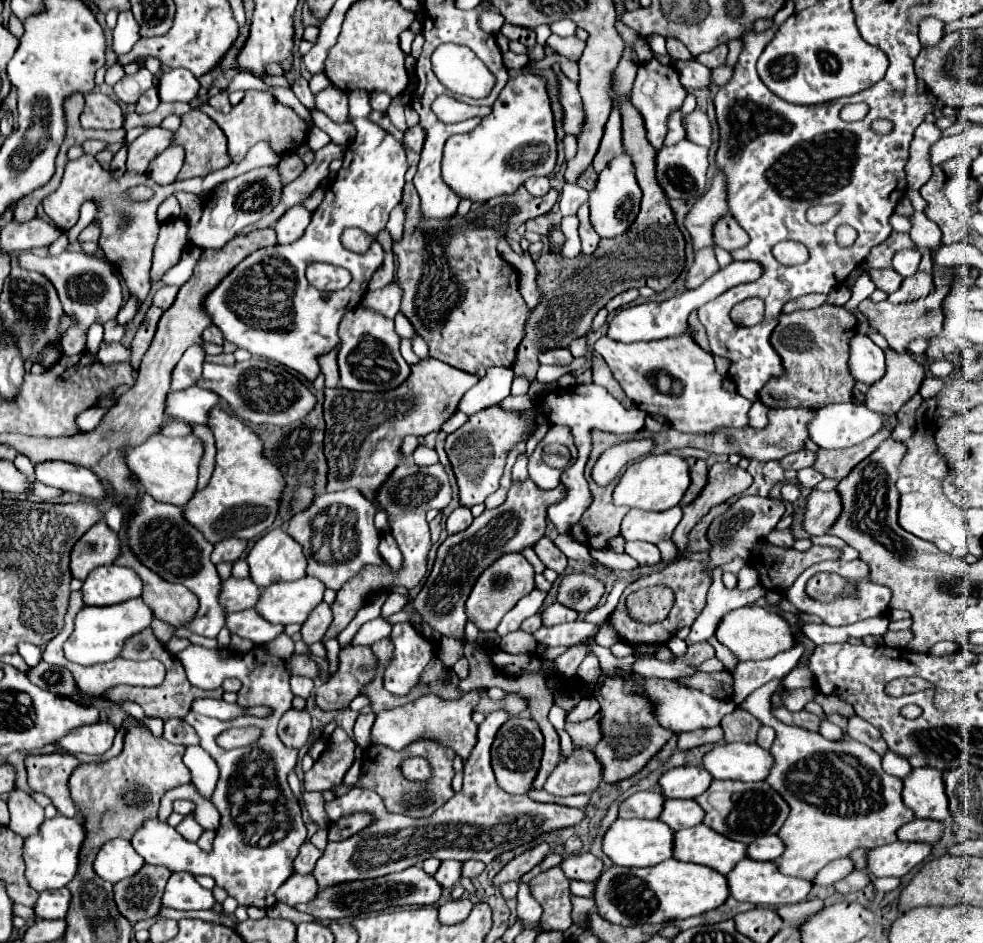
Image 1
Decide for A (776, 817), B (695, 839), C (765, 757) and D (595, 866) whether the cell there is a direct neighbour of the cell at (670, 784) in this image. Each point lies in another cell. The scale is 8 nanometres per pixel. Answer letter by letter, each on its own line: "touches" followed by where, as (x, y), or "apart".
A: touches (705, 790)
B: apart
C: touches (708, 771)
D: apart

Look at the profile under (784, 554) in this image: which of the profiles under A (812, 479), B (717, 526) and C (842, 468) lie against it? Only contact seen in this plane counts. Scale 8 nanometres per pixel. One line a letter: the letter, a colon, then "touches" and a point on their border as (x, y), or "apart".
A: apart
B: touches (753, 547)
C: apart

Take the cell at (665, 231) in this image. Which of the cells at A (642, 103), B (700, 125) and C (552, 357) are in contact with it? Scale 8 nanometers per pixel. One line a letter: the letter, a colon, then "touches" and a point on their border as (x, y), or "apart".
A: touches (643, 123)
B: apart
C: touches (548, 350)

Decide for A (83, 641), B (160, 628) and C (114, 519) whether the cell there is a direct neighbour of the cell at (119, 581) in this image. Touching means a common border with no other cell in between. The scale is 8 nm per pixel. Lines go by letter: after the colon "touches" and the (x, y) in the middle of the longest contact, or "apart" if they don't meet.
A: touches (113, 603)
B: apart
C: apart

